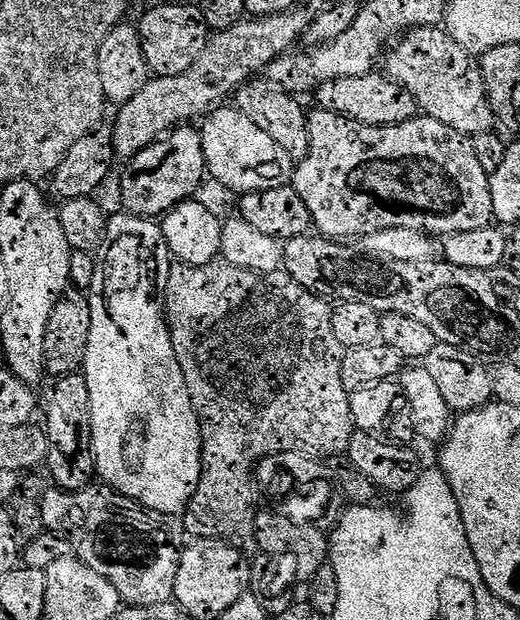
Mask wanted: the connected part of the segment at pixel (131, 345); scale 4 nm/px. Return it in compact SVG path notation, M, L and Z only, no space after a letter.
M129 213L121 214L109 216L104 246L100 251L100 262L88 292L92 309L92 333L88 333L88 353L84 374L90 398L94 465L100 479L106 482L103 484L109 485L120 495L127 495L133 503L139 503L143 509L159 511L165 515L181 516L189 508L190 502L194 500L194 494L197 493L202 480L202 423L198 420L198 411L194 407L186 378L178 364L176 349L172 345L170 336L170 324L166 322L166 286L172 256L161 226L153 218Z

